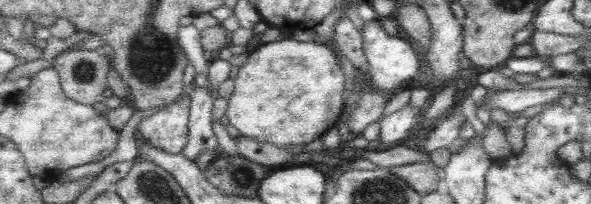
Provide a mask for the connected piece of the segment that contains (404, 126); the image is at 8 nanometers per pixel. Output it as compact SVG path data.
M410 104L390 115L384 116L378 122L380 124L380 147L377 151L393 148L396 143L409 142L417 132L421 118L416 115L418 108Z

